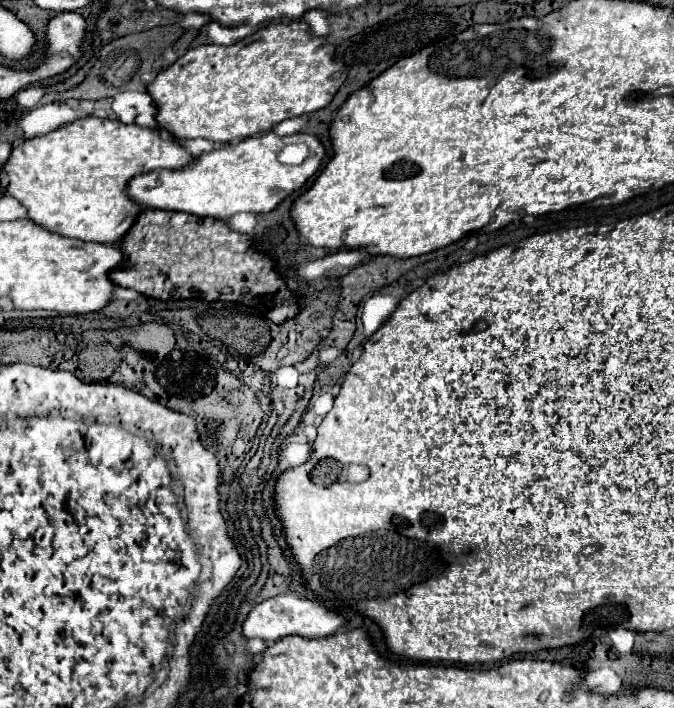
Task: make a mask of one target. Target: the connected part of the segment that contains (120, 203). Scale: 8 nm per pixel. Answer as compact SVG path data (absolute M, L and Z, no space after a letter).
M88 116L64 124L48 134L40 134L22 140L22 144L16 144L10 152L8 162L4 164L4 172L8 178L4 194L16 198L28 210L28 220L44 226L46 230L84 242L116 244L140 214L140 206L124 194L126 182L142 172L158 168L182 168L188 162L192 162L192 158L172 138L162 138L158 128L126 126L118 120Z

